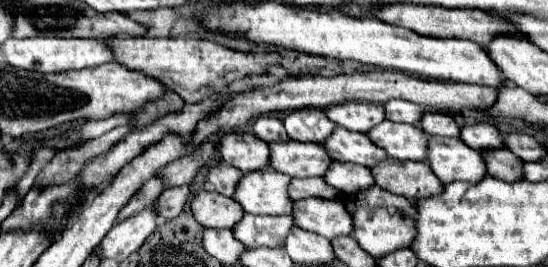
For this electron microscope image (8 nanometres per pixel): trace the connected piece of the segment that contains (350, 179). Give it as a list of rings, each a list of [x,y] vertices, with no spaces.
[[[332,161],[328,173],[324,173],[322,179],[342,193],[358,193],[374,185],[374,177],[372,173],[368,173],[368,167],[352,163],[344,165],[340,161]]]

